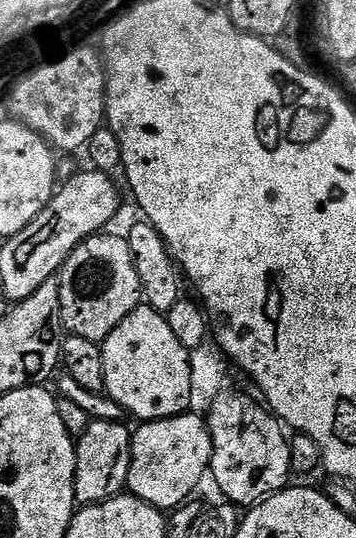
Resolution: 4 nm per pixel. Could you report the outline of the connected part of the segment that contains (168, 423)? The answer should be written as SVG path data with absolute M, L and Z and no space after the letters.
M187 412L185 414L177 414L175 418L158 418L155 422L142 422L139 425L139 430L133 431L130 439L130 451L132 452L132 460L130 461L130 467L128 468L128 480L126 481L126 490L129 493L136 495L140 500L144 500L148 504L152 504L156 509L163 512L173 512L178 509L179 506L183 505L187 501L186 498L198 485L202 482L202 477L207 477L210 468L210 457L212 456L212 436L210 435L210 427L207 419L202 418L195 412Z

